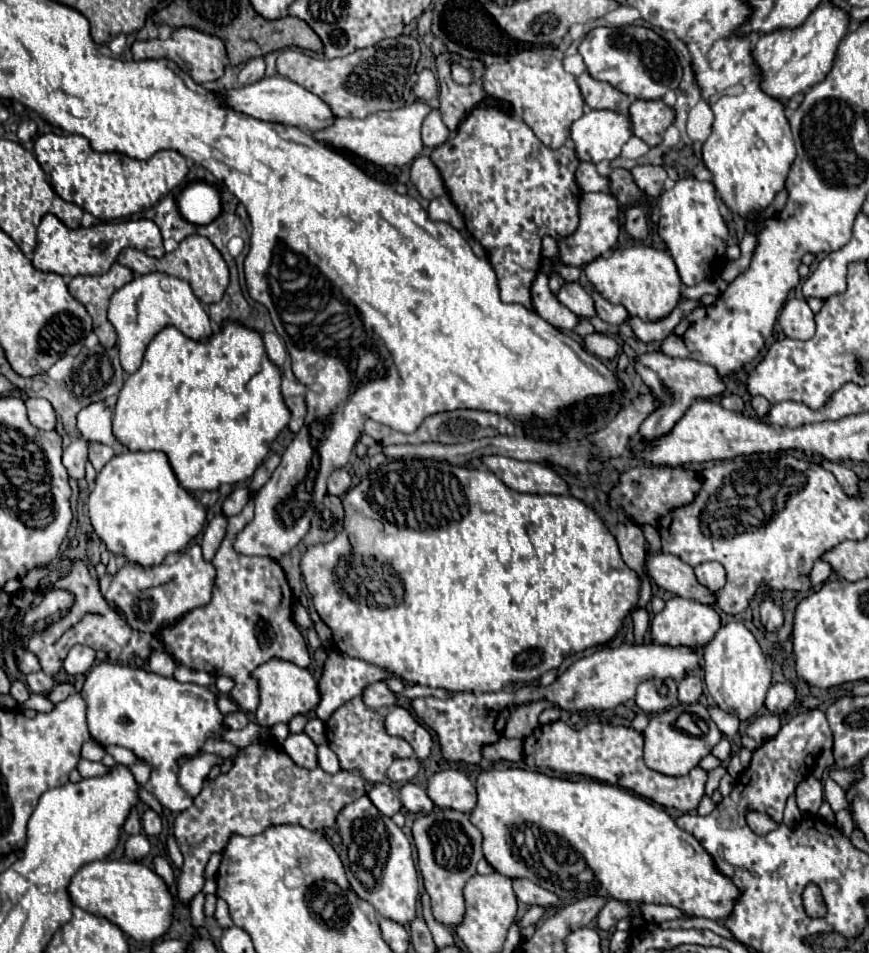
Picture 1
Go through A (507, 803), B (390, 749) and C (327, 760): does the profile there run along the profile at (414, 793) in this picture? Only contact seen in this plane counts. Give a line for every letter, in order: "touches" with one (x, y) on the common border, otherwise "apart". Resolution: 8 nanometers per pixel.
A: apart
B: apart
C: apart

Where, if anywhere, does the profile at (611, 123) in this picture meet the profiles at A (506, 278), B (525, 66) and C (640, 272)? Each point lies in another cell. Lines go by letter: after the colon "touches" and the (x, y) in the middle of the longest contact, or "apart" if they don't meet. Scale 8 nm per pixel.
A: touches (576, 152)
B: touches (573, 122)
C: apart

